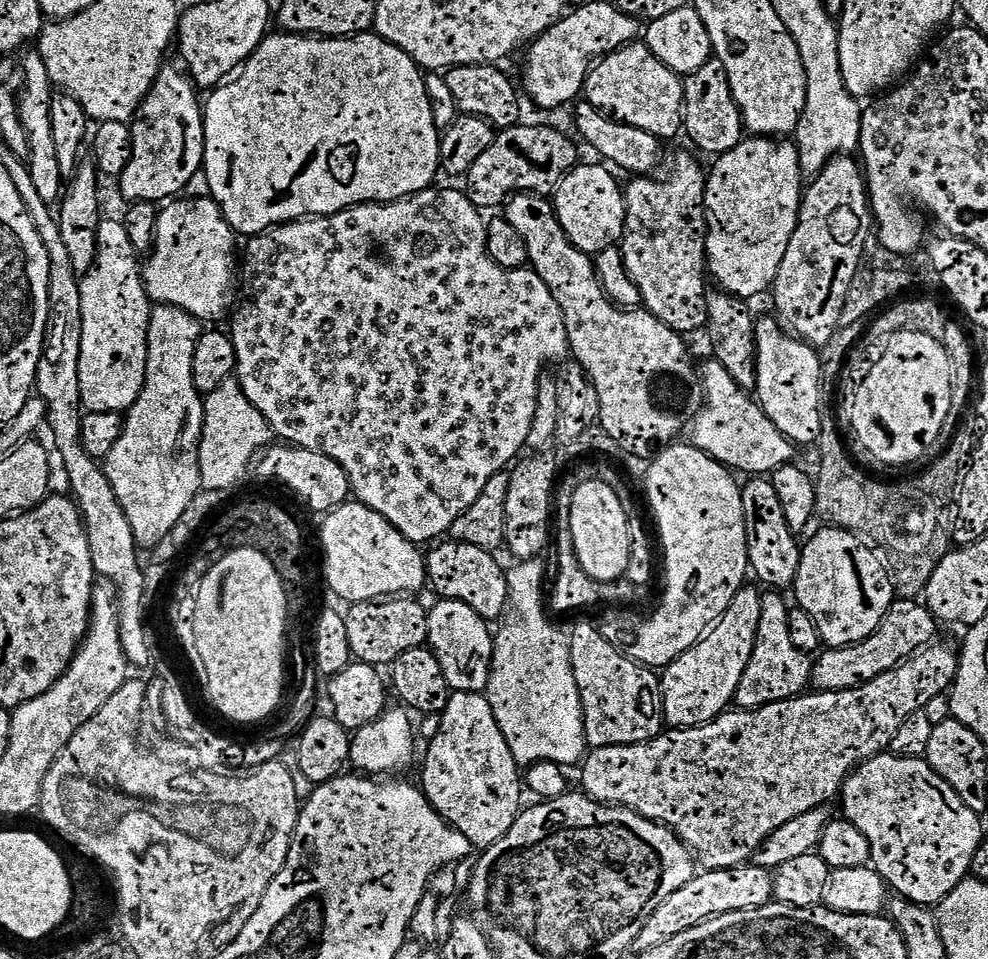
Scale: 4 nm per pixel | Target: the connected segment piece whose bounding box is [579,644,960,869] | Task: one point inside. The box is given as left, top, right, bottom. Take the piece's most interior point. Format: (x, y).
(723, 787)

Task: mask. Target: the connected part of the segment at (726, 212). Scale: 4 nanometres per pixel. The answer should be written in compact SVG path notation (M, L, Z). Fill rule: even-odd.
M757 136L755 138L745 138L740 141L734 150L719 153L716 165L713 166L712 172L707 173L706 183L704 185L704 210L706 213L706 268L717 280L719 287L728 295L737 297L745 302L751 301L751 296L760 296L769 291L776 282L778 266L782 266L782 258L786 258L786 246L790 246L790 238L796 229L796 223L800 217L800 202L802 199L802 189L806 184L804 171L800 168L800 159L795 143L788 138L769 138L766 136Z

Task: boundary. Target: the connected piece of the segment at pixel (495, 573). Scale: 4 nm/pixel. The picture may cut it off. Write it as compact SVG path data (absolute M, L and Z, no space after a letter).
M455 542L444 543L437 543L433 547L437 548L432 553L429 551L426 556L427 583L430 588L437 592L435 594L437 597L445 600L457 600L466 606L470 606L484 620L489 622L499 621L505 615L510 604L508 578L502 564L500 568L499 562L495 560L497 557L478 546Z

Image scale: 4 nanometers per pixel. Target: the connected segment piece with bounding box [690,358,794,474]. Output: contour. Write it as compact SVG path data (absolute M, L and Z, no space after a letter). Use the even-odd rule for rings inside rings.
M715 358L709 359L704 372L702 368L702 380L703 376L708 405L697 414L692 424L692 447L701 448L706 455L737 473L772 474L776 469L793 463L792 441L782 435L774 422L770 422L759 403L745 389L739 388L730 374L726 374L726 366L719 364Z

